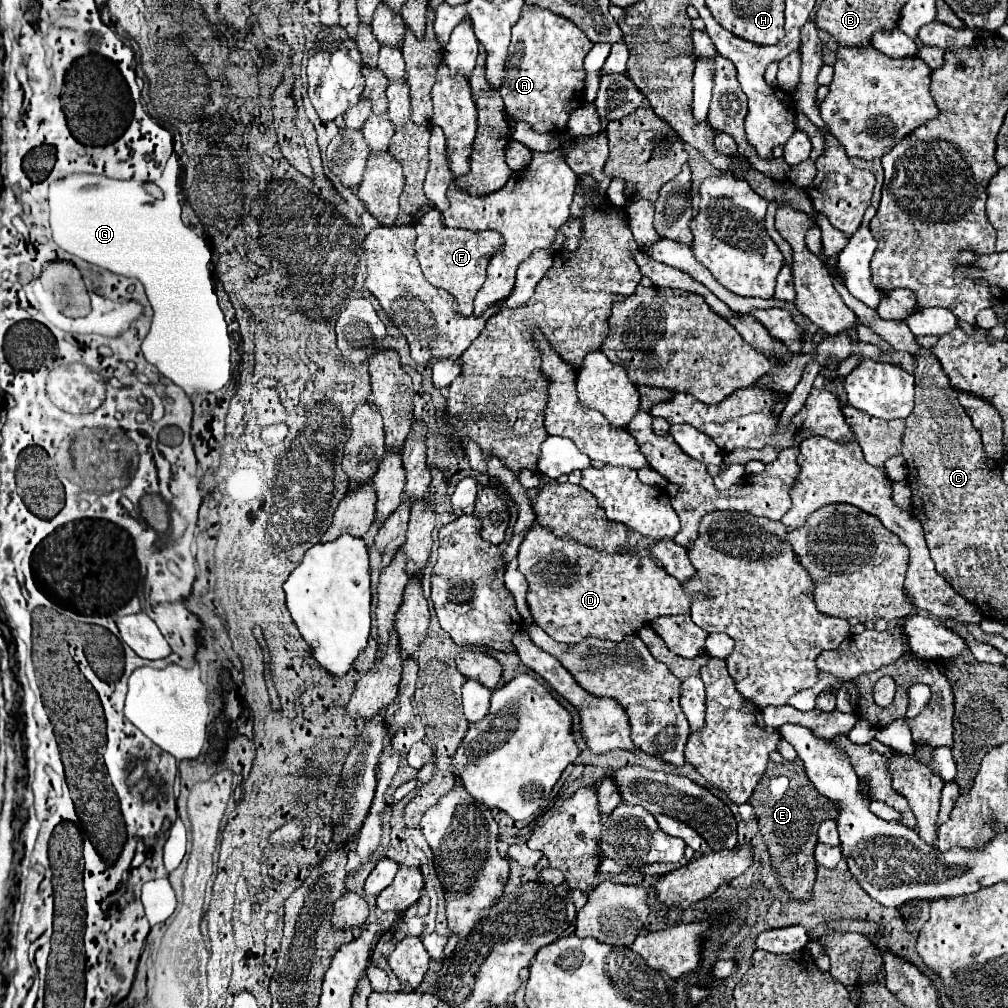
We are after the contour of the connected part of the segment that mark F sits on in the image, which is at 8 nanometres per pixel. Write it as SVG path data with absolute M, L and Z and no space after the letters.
M430 210L416 224L416 256L422 266L424 278L456 300L460 316L472 316L472 302L476 292L482 288L486 278L486 266L494 250L502 248L502 236L498 232L470 232L460 228L446 228L442 224L440 212Z

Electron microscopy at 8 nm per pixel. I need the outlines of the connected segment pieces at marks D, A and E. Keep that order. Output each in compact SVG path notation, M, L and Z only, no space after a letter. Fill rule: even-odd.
M536 524L524 538L518 550L520 572L528 580L528 604L534 622L556 642L578 644L584 638L600 638L622 642L628 634L636 634L642 626L658 616L690 614L690 598L684 594L680 580L670 576L652 558L630 552L606 554L598 552L574 538L554 536L550 528Z
M526 4L512 28L512 46L506 60L504 86L500 88L508 116L528 122L536 132L566 130L570 114L584 102L584 58L592 46L570 20Z
M784 760L782 764L768 764L768 770L764 778L760 780L758 788L754 788L754 794L750 796L748 804L754 808L760 832L768 844L774 870L778 872L778 878L786 892L792 898L808 898L812 896L812 884L816 880L816 864L814 864L814 846L816 846L816 832L818 826L838 816L838 808L830 798L824 798L816 792L814 784L806 784L806 772L800 760ZM776 778L788 778L788 788L784 790L772 790L770 784L774 784Z

